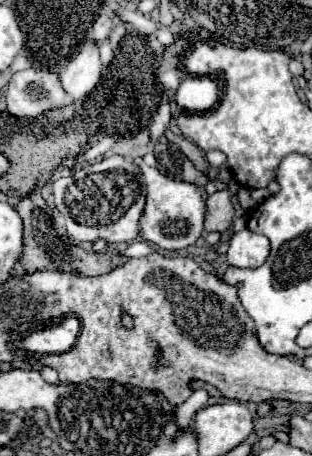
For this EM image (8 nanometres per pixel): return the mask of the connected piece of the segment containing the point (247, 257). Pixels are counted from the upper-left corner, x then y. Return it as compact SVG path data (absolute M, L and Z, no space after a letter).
M244 228L230 238L230 248L226 252L228 264L236 268L260 268L270 254L270 240L266 236L250 232Z

